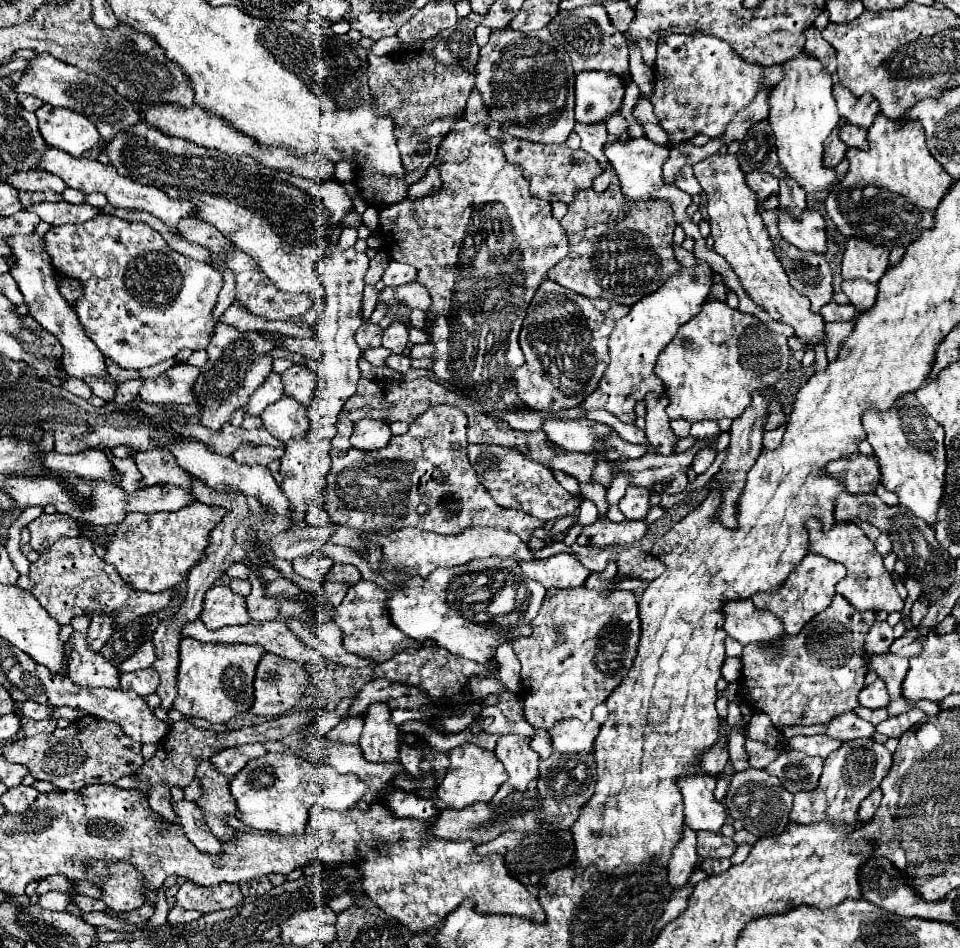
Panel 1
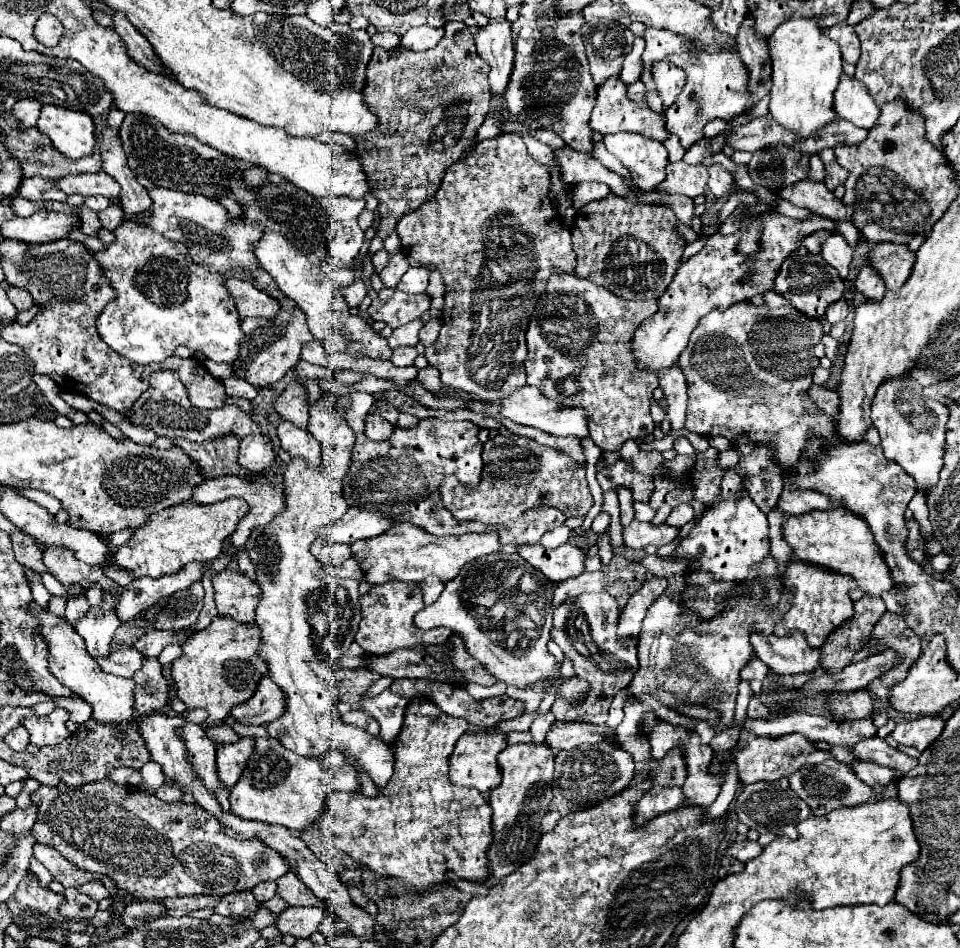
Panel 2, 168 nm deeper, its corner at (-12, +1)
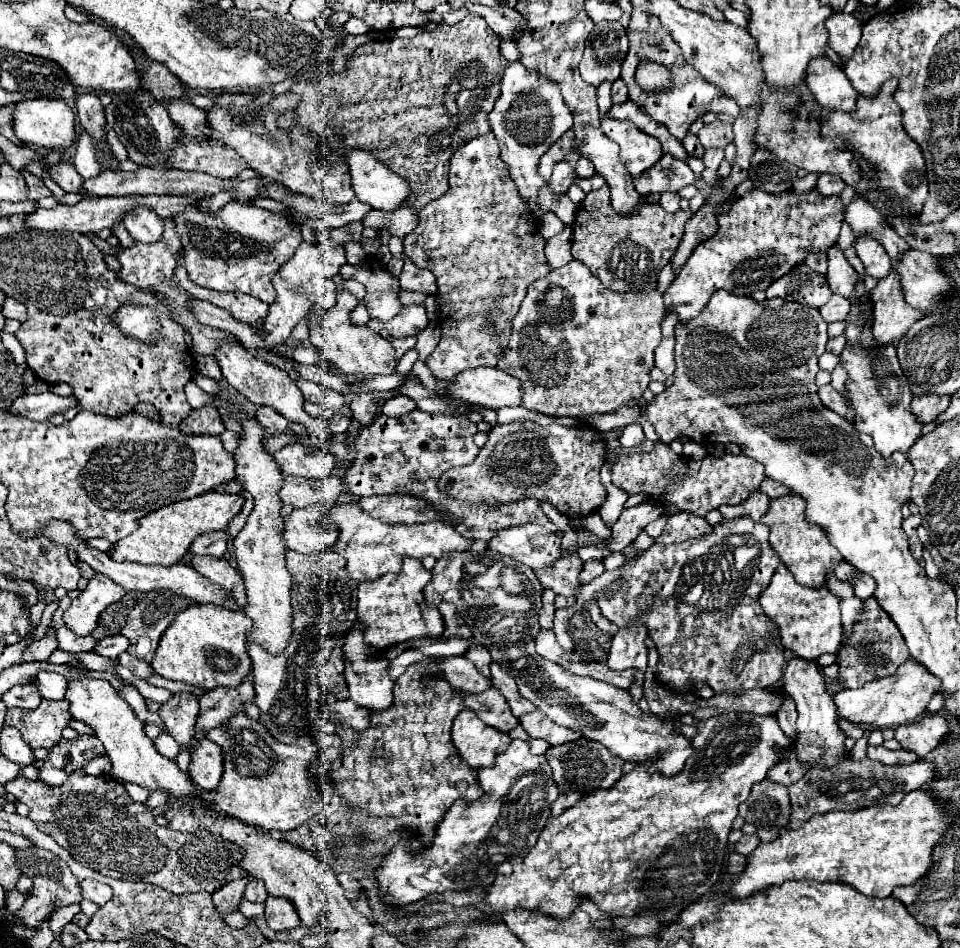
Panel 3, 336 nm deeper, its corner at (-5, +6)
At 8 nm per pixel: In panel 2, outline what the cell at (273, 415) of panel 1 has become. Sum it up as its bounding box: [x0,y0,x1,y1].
[276,420,322,468]

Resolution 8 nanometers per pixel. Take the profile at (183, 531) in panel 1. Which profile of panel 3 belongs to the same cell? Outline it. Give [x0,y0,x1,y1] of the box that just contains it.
[111,491,245,567]

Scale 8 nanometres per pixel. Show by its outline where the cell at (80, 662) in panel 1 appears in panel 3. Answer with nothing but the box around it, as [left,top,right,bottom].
[63,573,125,637]

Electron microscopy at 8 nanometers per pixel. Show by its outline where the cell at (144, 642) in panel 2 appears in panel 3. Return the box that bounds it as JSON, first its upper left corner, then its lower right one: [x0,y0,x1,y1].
[95,635,129,659]

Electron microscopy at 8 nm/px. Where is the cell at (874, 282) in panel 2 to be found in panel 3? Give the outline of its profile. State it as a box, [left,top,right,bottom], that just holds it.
[855,237,891,279]

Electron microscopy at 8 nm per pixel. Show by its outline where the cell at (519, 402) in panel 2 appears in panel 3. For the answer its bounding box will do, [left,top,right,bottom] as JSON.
[447,367,523,409]

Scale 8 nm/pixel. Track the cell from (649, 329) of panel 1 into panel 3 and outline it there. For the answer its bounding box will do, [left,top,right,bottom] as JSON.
[663,189,843,323]

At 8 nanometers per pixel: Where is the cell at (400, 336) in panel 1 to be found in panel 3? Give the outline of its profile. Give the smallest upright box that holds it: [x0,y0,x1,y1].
[385,305,429,339]

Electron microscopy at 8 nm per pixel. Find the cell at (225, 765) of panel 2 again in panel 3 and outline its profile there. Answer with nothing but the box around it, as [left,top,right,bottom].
[189,739,223,791]

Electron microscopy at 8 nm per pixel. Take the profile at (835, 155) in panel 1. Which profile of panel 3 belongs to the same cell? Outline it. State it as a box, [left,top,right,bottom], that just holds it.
[817,173,845,195]

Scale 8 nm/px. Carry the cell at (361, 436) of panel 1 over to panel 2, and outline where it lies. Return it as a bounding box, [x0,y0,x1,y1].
[364,414,394,442]

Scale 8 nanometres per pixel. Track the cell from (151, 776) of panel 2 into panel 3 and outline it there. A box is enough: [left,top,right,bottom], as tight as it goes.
[125,783,151,803]

